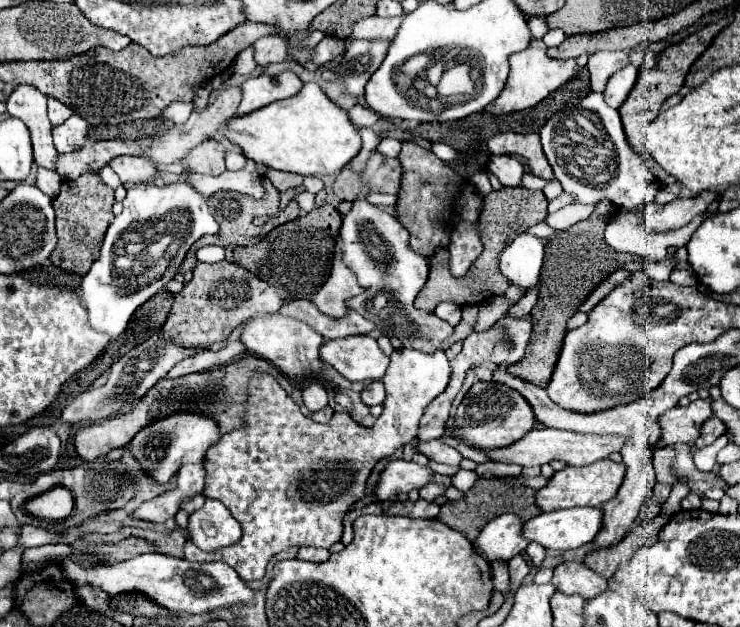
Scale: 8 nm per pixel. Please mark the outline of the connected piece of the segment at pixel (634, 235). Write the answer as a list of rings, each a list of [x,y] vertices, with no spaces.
[[[619,211],[605,229],[605,241],[615,251],[627,251],[633,255],[641,255],[645,259],[661,261],[665,259],[665,251],[669,247],[683,247],[693,231],[705,221],[705,215],[695,217],[689,225],[683,229],[671,229],[671,231],[647,231],[647,225],[643,219],[639,219],[639,211]]]

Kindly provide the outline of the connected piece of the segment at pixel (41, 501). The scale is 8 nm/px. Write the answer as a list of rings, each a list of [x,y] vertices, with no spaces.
[[[55,487],[29,499],[24,509],[33,517],[41,517],[45,521],[59,521],[59,519],[67,519],[73,507],[71,492],[64,487]]]

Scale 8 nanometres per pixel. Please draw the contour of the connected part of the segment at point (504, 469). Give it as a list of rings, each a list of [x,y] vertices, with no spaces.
[[[485,461],[481,465],[477,465],[475,473],[479,477],[503,477],[503,475],[519,475],[521,467],[517,465],[505,465],[505,463],[493,463],[493,461]]]

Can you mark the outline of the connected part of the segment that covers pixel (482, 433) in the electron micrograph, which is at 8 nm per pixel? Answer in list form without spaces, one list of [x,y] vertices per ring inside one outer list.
[[[477,381],[461,401],[453,429],[459,431],[463,439],[473,447],[497,449],[519,441],[535,427],[535,421],[537,419],[531,405],[515,389],[495,381]]]

